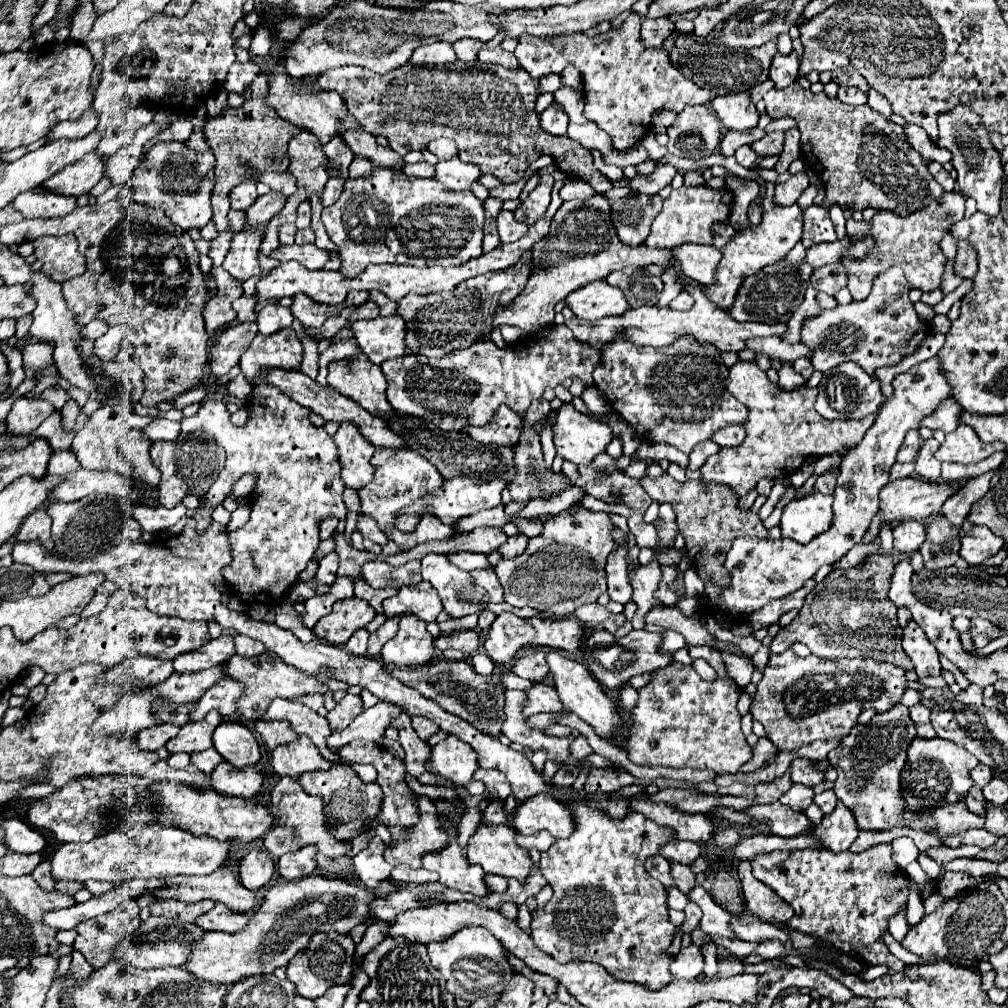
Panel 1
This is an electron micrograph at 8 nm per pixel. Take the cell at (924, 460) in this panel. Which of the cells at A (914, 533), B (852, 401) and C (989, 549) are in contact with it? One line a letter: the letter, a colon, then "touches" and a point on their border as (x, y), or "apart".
A: apart
B: apart
C: apart

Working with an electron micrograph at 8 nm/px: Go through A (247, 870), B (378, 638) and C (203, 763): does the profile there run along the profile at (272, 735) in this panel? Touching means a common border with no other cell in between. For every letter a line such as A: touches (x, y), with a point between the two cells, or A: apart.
A: apart
B: apart
C: apart

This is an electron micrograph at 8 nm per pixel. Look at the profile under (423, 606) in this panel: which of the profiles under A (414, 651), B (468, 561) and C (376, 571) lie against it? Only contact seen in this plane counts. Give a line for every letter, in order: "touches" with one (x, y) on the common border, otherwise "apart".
A: touches (414, 615)
B: apart
C: touches (409, 585)

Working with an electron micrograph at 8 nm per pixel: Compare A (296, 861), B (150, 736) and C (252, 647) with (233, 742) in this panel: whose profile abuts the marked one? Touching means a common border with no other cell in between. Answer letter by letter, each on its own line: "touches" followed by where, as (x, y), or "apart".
A: apart
B: apart
C: apart

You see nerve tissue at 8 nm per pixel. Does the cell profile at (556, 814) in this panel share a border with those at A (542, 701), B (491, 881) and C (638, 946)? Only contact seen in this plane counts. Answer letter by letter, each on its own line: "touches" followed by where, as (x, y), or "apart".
A: apart
B: apart
C: touches (573, 818)

